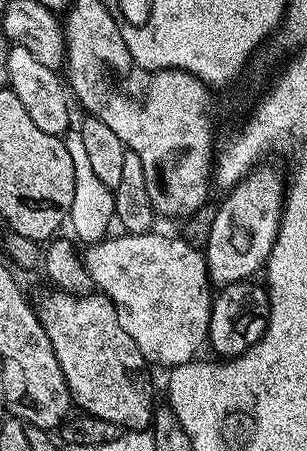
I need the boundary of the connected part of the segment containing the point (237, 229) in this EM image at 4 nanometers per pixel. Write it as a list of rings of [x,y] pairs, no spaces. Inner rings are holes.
[[[264,167],[253,168],[244,179],[239,180],[212,216],[208,241],[202,244],[202,251],[208,264],[208,279],[213,285],[251,281],[255,277],[252,275],[268,263],[268,255],[276,241],[284,213],[286,180],[274,169]]]

